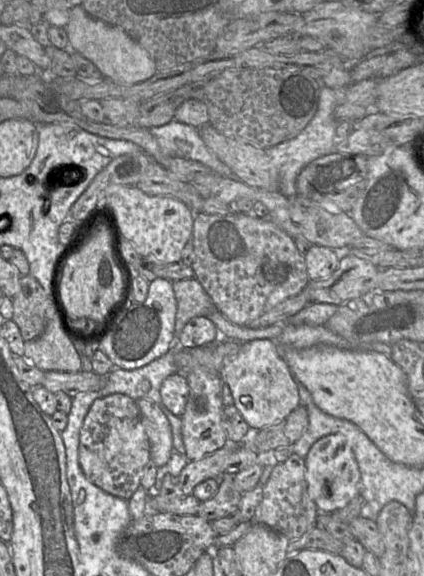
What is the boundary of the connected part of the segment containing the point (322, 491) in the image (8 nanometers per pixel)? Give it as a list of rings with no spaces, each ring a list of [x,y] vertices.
[[[341,433],[326,435],[310,448],[305,461],[305,479],[310,498],[319,512],[333,513],[344,508],[361,493],[361,475],[355,455]]]

